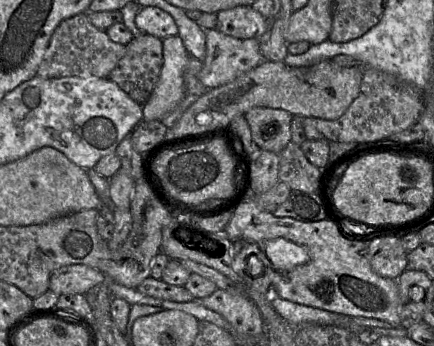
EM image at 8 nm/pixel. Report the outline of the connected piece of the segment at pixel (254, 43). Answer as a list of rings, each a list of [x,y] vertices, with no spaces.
[[[217,29],[205,33],[206,56],[200,81],[207,89],[227,84],[263,61],[257,39],[238,39]]]

